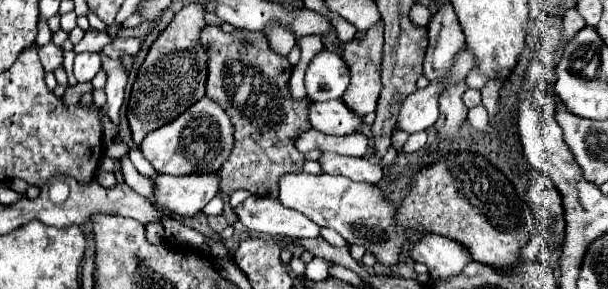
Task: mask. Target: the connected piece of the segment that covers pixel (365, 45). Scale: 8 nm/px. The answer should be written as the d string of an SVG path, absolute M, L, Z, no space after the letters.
M383 19L379 21L379 27L373 27L363 39L353 39L349 43L341 43L341 57L349 67L351 83L347 91L343 93L343 103L351 107L351 111L365 115L375 111L379 93L381 93L381 51L383 51Z

